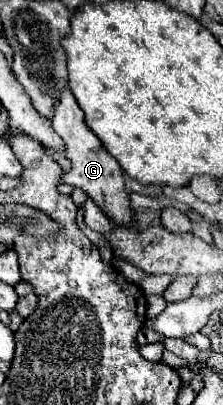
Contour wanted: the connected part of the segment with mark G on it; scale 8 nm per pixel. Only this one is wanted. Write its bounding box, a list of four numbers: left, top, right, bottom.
[53,90,135,228]

